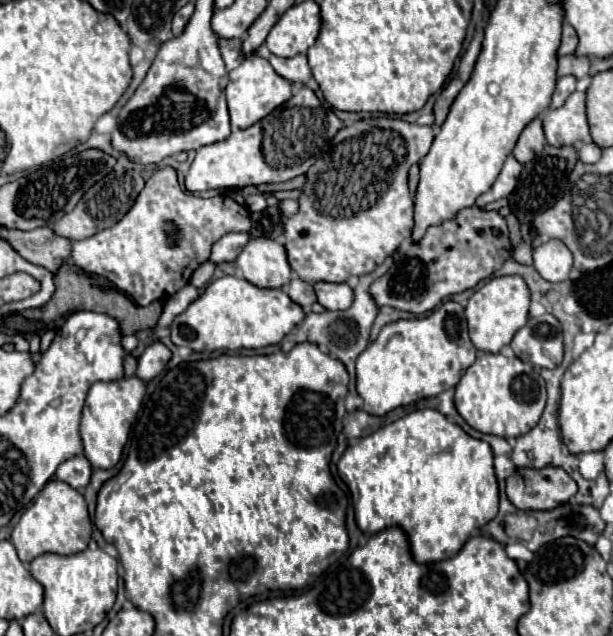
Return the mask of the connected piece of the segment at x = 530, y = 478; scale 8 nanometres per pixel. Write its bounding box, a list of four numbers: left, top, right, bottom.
[506,466,576,510]

